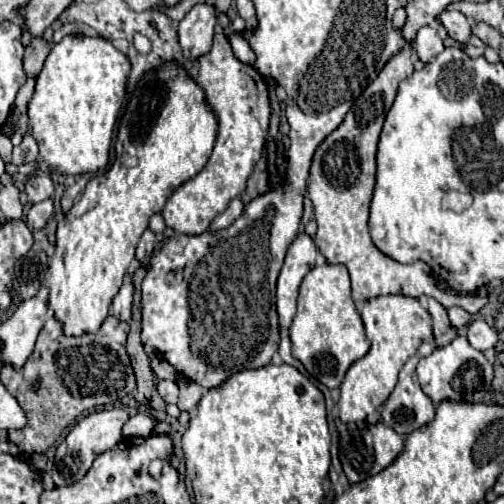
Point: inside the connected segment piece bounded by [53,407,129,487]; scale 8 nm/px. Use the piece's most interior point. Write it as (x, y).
(99, 432)

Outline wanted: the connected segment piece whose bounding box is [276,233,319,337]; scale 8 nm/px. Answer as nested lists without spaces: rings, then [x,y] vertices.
[[[299,233],[287,249],[285,265],[279,273],[276,287],[276,307],[281,337],[289,335],[289,325],[295,315],[299,285],[303,277],[315,267],[317,253],[319,251],[313,243],[313,237],[307,233]]]

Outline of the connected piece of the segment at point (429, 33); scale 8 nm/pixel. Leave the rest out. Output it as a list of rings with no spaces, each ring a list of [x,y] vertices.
[[[421,27],[415,37],[415,51],[423,63],[429,63],[443,51],[443,41],[433,27]]]

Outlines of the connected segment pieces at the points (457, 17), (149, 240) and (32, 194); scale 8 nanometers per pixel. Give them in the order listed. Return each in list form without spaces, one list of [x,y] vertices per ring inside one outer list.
[[[443,11],[439,15],[439,21],[447,29],[449,37],[455,39],[461,45],[467,45],[473,35],[473,23],[461,13],[461,11]]]
[[[147,229],[147,231],[143,233],[139,245],[137,245],[137,259],[139,259],[139,261],[145,261],[145,259],[153,253],[155,243],[157,243],[157,235],[155,235],[151,229]]]
[[[35,173],[35,175],[29,177],[27,187],[25,187],[25,193],[27,193],[27,197],[29,197],[31,203],[39,203],[39,201],[43,201],[43,199],[53,197],[55,187],[53,187],[53,181],[51,181],[49,175],[45,175],[45,173]]]

